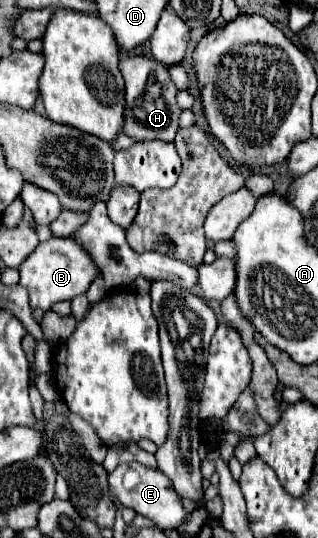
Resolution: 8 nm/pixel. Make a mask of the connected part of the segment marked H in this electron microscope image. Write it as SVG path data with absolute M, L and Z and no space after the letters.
M124 56L120 60L120 72L124 76L124 124L122 132L136 142L142 140L174 140L178 132L178 114L180 108L176 104L178 88L170 80L166 66L144 56Z

